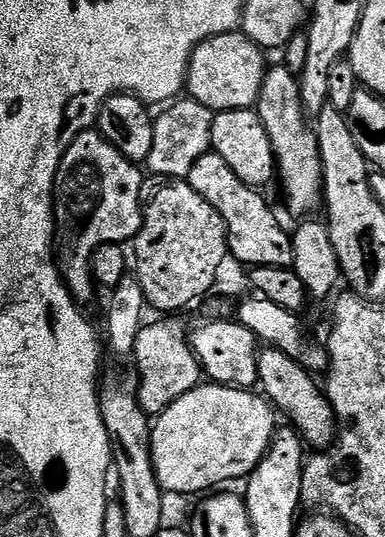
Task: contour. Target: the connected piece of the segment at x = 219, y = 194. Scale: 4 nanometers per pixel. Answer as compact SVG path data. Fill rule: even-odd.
M214 152L201 155L186 178L188 185L206 199L222 215L228 229L228 251L231 260L241 261L247 267L289 268L294 259L292 239L289 230L280 226L274 210L268 206L265 195L259 189L251 189L234 171L230 171L226 159Z

